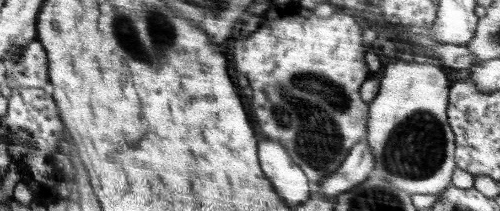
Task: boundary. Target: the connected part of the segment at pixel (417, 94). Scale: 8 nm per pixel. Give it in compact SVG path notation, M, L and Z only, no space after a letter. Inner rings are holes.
M399 60L395 63L385 64L386 69L380 78L380 88L376 96L369 102L370 104L370 118L368 118L368 132L366 139L371 145L372 153L375 154L375 168L371 172L371 177L382 178L388 180L392 186L400 188L406 194L439 194L451 186L452 175L455 168L458 166L455 163L455 133L451 129L448 122L447 108L450 102L450 85L448 78L442 71L441 66L432 65L429 63L406 62Z

